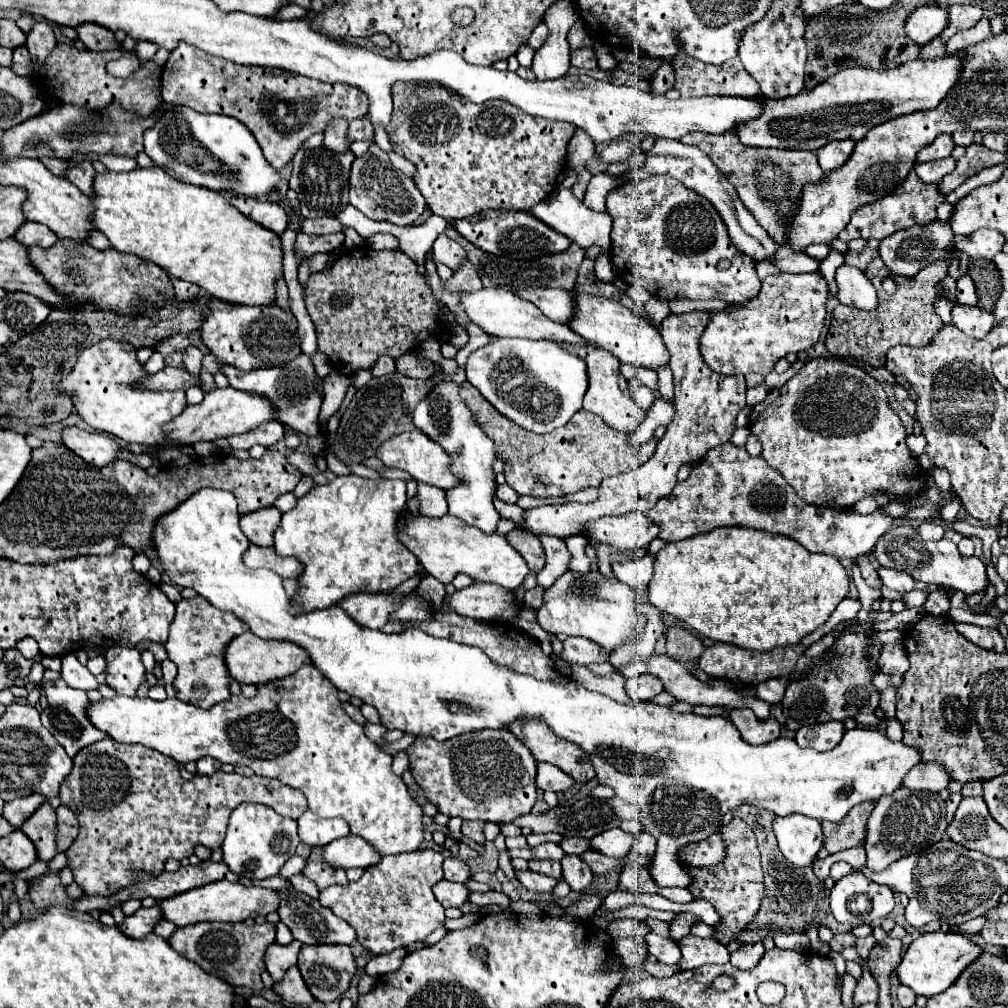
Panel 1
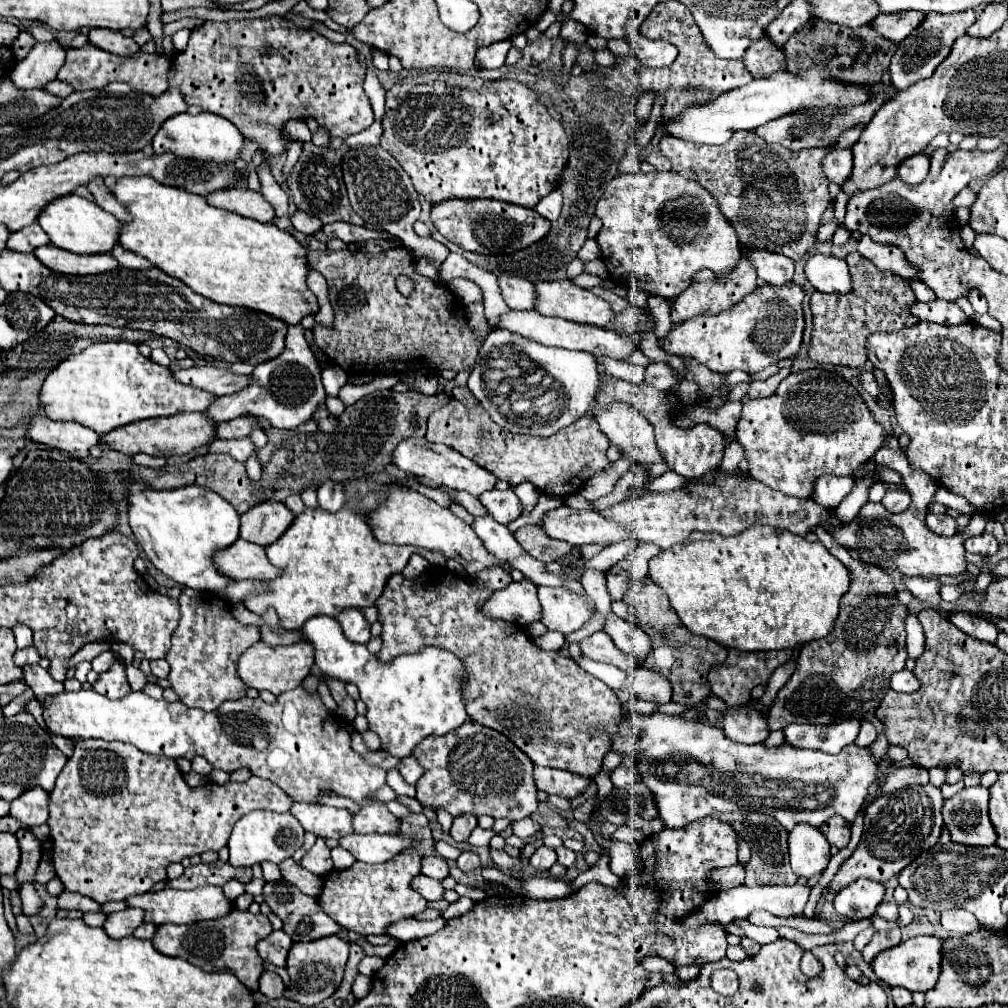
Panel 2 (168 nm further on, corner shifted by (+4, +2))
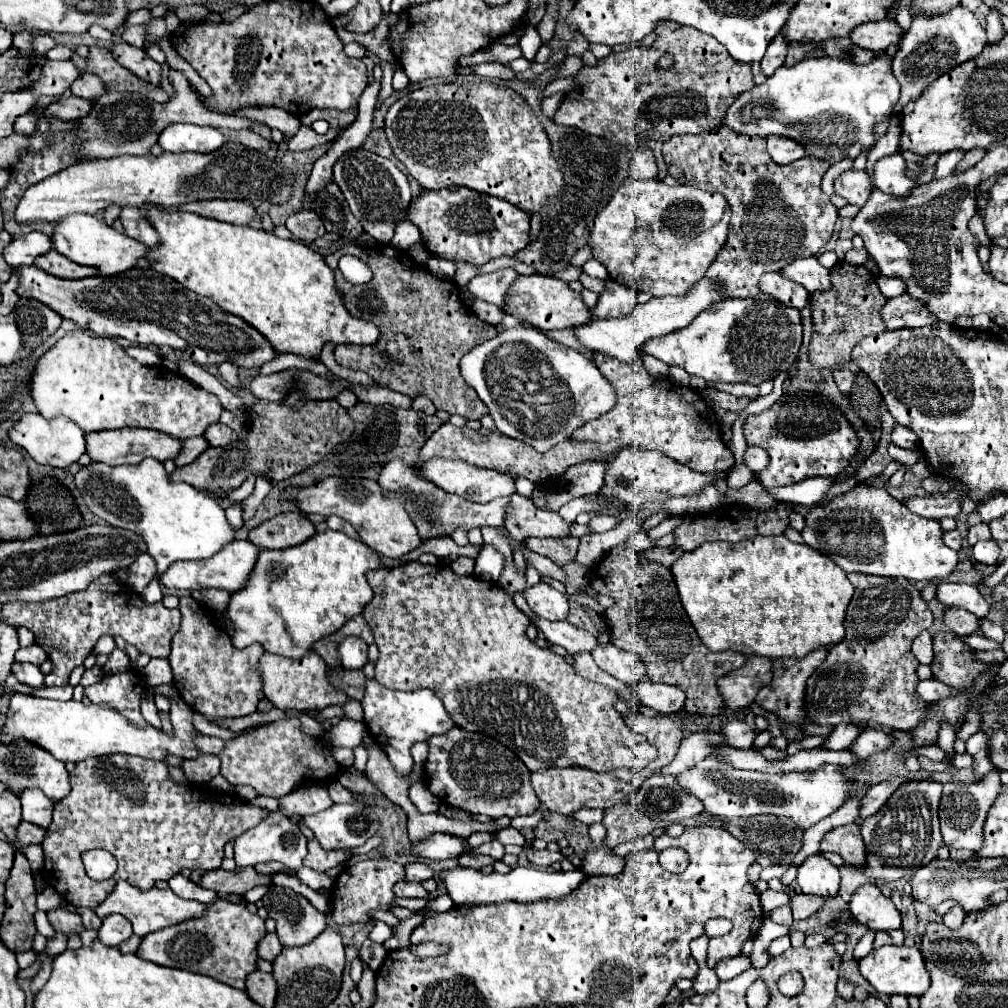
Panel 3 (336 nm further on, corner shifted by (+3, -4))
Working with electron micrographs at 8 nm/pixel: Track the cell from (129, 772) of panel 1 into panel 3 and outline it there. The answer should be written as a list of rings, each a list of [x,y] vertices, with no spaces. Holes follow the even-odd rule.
[[[103,756],[99,760],[89,758],[75,766],[71,772],[71,792],[63,800],[55,802],[52,822],[47,828],[47,836],[41,842],[45,856],[45,878],[51,888],[65,896],[73,906],[97,908],[115,886],[117,880],[127,880],[129,884],[149,890],[157,880],[169,880],[179,874],[183,868],[189,870],[217,870],[223,860],[223,846],[229,840],[235,840],[239,834],[259,824],[269,812],[255,808],[247,802],[233,800],[231,804],[221,800],[205,800],[205,792],[195,790],[195,786],[177,784],[167,766],[157,760],[147,760],[139,756]],[[103,848],[117,858],[117,872],[105,880],[97,882],[85,874],[81,854],[85,850]]]

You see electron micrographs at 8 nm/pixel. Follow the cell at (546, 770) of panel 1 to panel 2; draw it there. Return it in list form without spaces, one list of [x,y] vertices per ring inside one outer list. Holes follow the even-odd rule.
[[[542,766],[534,768],[534,780],[538,790],[546,794],[558,794],[564,798],[578,796],[590,784],[590,780],[578,774],[570,774],[566,770],[556,770],[556,768],[542,768]]]

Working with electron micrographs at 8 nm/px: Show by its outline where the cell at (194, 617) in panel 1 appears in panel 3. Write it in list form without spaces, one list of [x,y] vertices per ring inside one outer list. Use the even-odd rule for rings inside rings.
[[[191,596],[179,600],[179,612],[181,628],[173,636],[167,660],[173,668],[173,686],[179,690],[181,698],[211,722],[217,718],[239,718],[255,712],[259,700],[265,696],[259,674],[259,658],[263,654],[259,644],[243,650],[233,648],[231,638],[213,626],[209,610]]]

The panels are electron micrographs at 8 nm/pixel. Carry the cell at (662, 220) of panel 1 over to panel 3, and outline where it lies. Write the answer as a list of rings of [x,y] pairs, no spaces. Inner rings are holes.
[[[629,178],[595,216],[587,244],[593,258],[609,270],[611,280],[657,298],[679,296],[705,276],[715,252],[727,240],[729,218],[729,204],[717,192]]]

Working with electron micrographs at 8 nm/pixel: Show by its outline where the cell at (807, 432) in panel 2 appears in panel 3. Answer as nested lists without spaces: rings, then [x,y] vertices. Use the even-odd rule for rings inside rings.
[[[807,392],[783,394],[763,414],[749,416],[745,438],[749,446],[761,446],[769,452],[769,468],[757,474],[757,482],[765,488],[797,484],[811,476],[837,476],[847,468],[859,448],[857,434],[845,416],[823,396]]]

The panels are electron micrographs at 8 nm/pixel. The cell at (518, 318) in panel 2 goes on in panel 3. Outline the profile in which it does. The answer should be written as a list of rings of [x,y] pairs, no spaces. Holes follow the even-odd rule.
[[[703,276],[697,284],[693,284],[681,296],[653,298],[647,304],[637,304],[635,310],[631,312],[631,316],[627,316],[627,318],[593,320],[589,324],[575,328],[575,336],[587,350],[597,350],[597,352],[603,352],[603,354],[609,354],[609,356],[617,356],[621,362],[633,362],[641,354],[643,342],[647,342],[649,338],[665,336],[673,330],[685,328],[687,324],[691,324],[697,318],[699,312],[711,308],[713,304],[721,302],[723,298],[725,298],[725,294],[723,294],[721,282],[713,280],[709,276]]]

